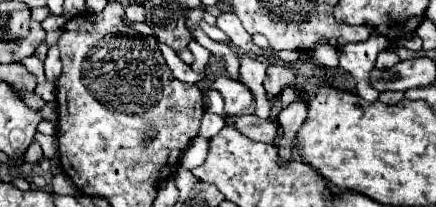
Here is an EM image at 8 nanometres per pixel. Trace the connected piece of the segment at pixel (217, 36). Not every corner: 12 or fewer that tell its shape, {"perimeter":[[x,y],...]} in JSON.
{"perimeter":[[200,22],[202,30],[215,41],[231,43],[216,25]]}

